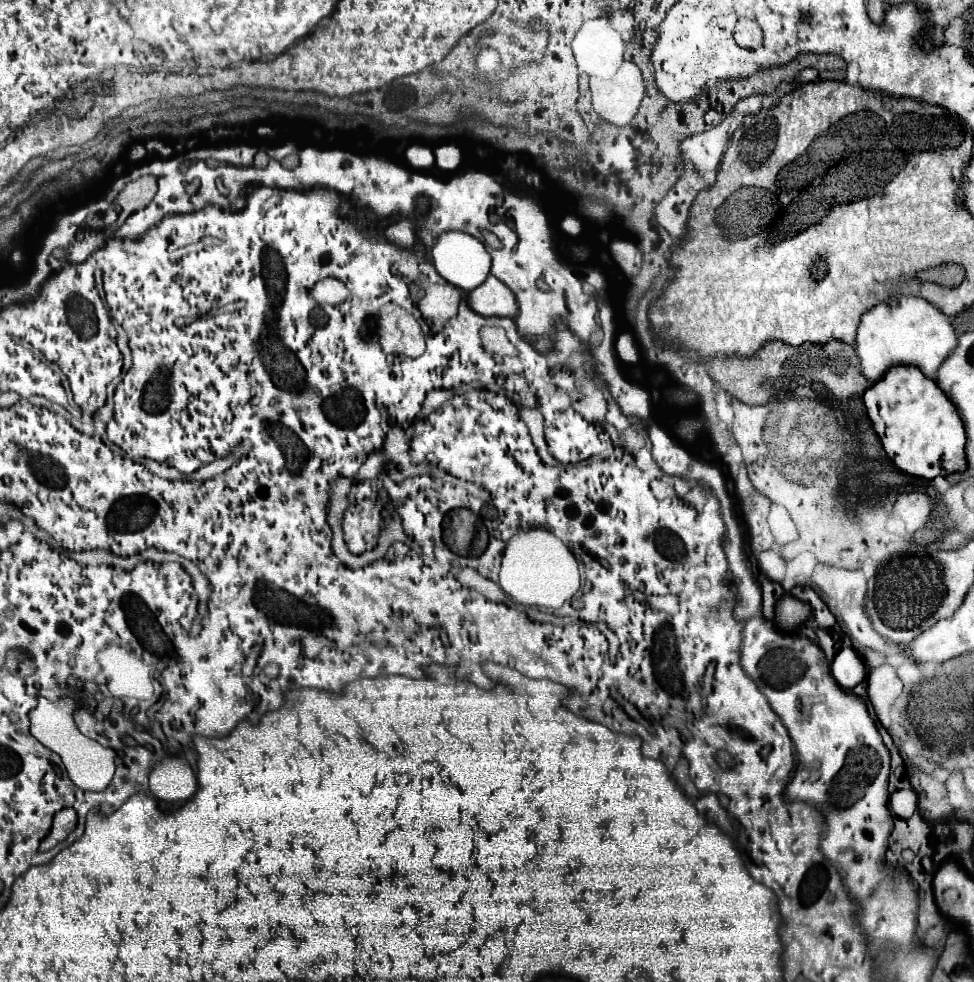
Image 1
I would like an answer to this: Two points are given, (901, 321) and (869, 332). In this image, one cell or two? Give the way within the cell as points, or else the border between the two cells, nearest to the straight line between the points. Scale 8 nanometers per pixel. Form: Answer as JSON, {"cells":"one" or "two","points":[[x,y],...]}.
{"cells":"one","points":[[884,329]]}

